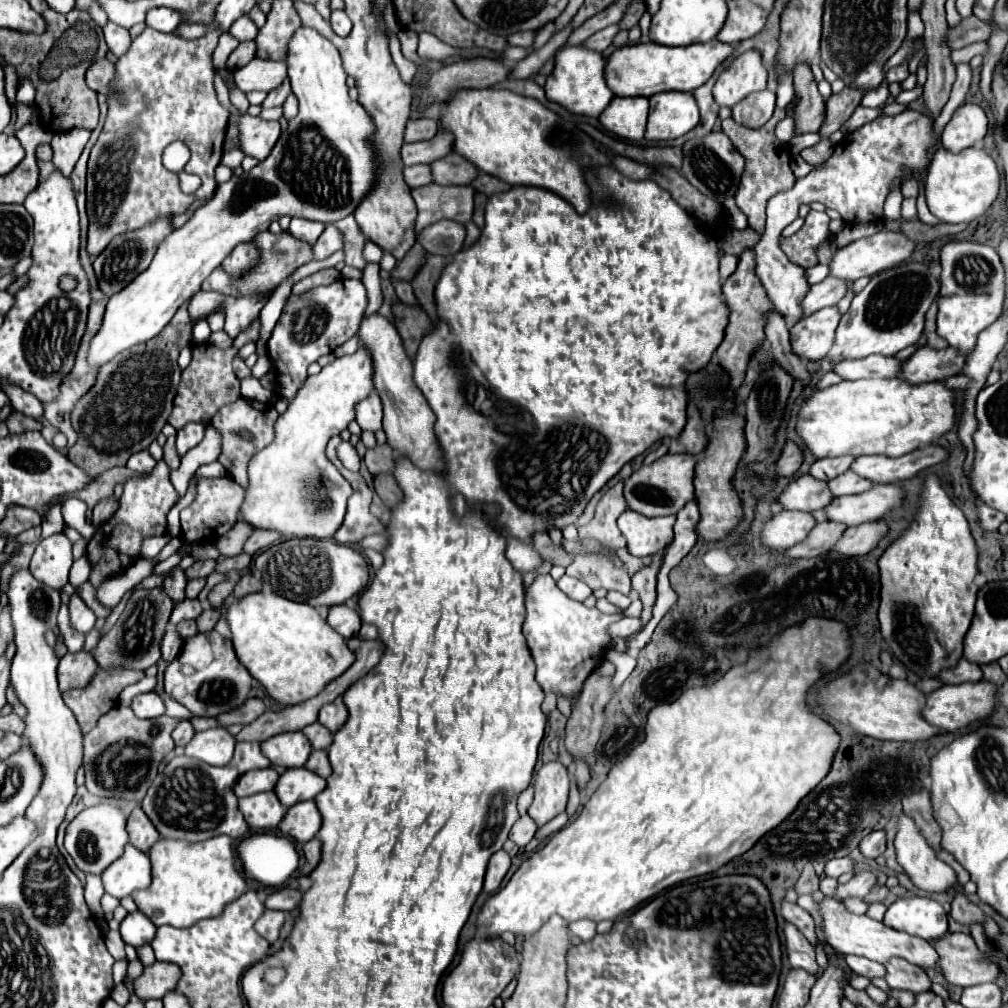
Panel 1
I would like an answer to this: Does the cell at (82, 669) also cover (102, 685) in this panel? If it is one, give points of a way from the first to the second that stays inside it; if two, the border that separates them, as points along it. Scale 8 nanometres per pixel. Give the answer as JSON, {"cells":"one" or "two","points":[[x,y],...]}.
{"cells":"two","points":[[62,693],[71,691],[73,688],[87,687],[87,684],[90,684],[90,681],[94,679],[95,674],[98,673],[100,669]]}

